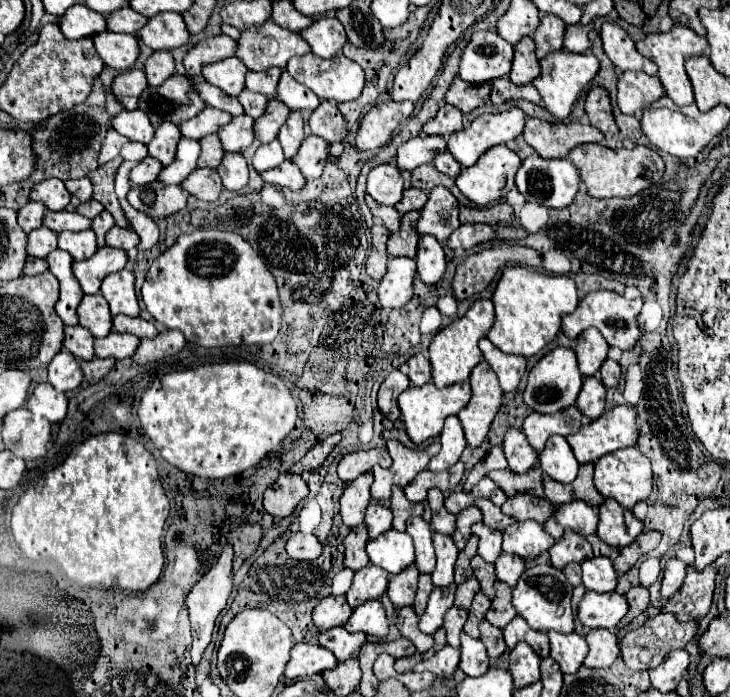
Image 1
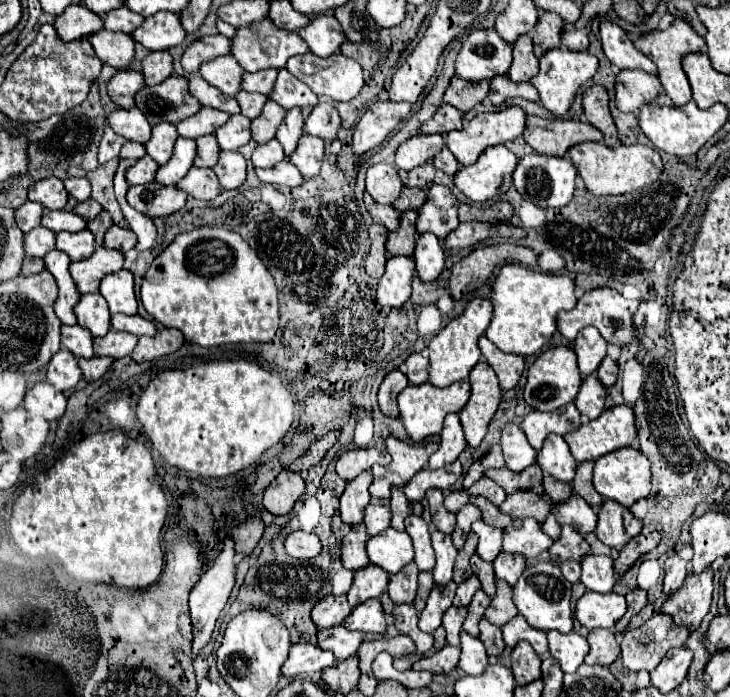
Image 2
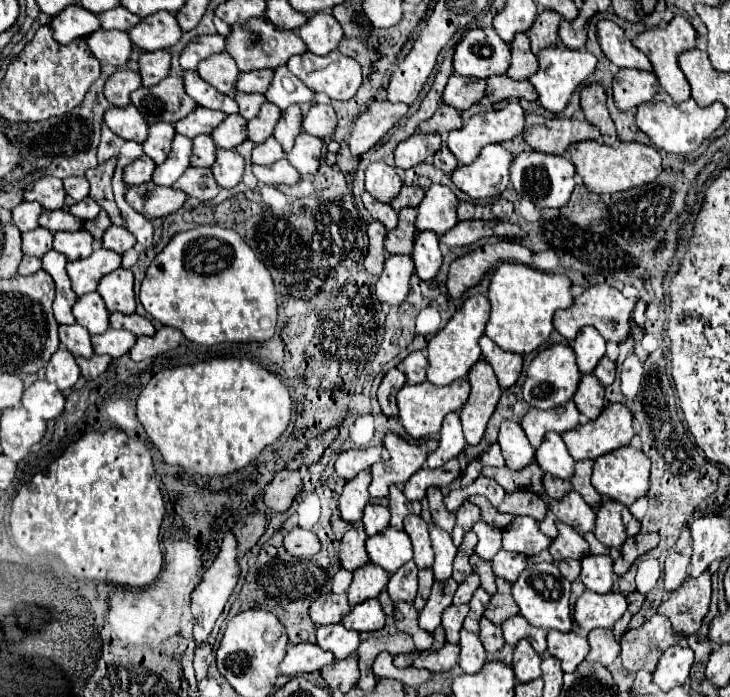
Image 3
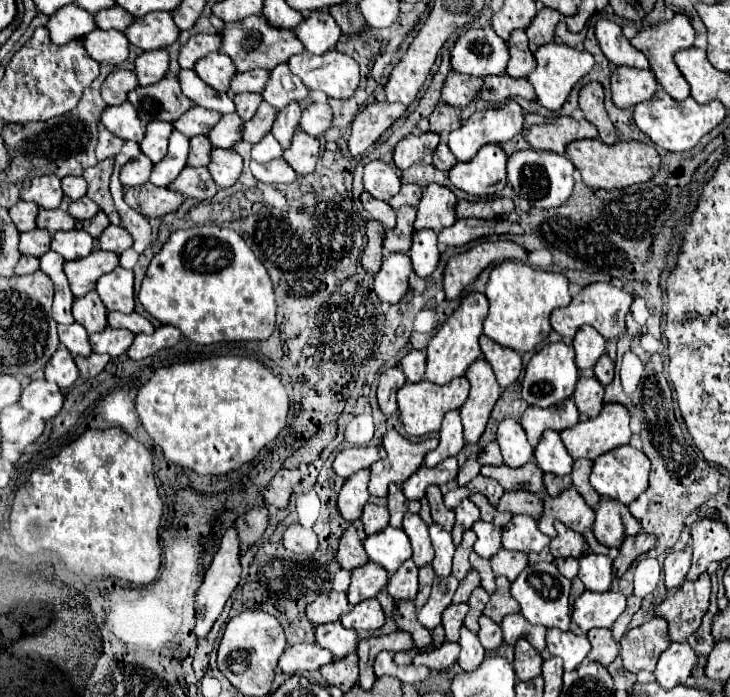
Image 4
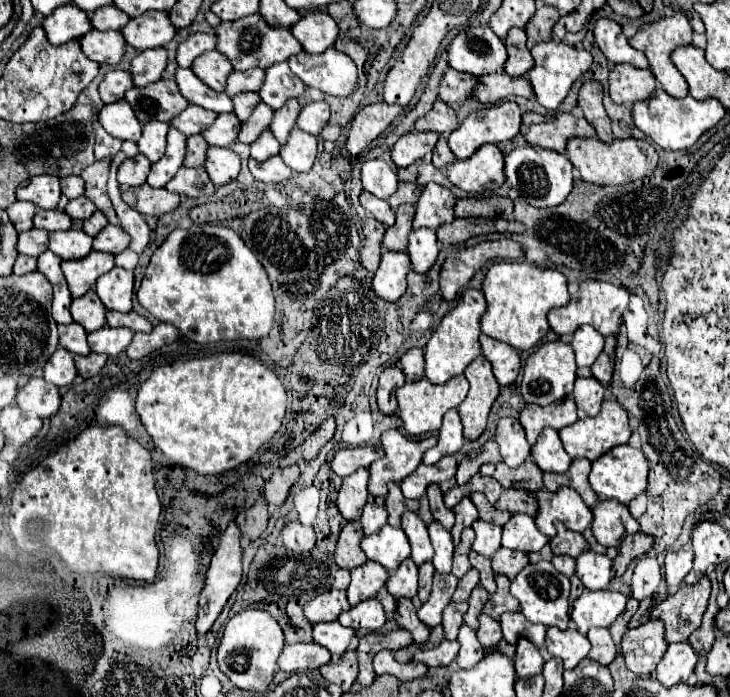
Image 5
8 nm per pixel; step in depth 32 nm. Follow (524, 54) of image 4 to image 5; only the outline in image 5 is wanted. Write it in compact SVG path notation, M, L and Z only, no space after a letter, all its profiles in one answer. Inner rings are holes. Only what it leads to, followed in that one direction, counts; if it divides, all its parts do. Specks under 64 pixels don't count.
M512 28L508 32L506 48L508 48L508 62L504 66L504 72L510 76L526 76L534 64L532 54L526 48L526 32L520 28Z

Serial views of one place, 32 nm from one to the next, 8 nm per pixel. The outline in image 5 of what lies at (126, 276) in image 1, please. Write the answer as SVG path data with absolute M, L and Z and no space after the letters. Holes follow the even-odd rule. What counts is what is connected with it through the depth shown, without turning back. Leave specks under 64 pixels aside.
M118 266L112 268L112 272L98 278L96 294L108 310L130 312L132 310L132 296L134 296L132 270L124 270Z

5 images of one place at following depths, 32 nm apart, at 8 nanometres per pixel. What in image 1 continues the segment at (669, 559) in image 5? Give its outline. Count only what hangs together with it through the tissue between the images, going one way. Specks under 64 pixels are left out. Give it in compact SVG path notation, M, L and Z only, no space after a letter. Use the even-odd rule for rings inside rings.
M672 558L666 562L664 568L664 578L662 578L662 598L672 598L672 594L676 594L684 582L686 576L686 564L678 558Z

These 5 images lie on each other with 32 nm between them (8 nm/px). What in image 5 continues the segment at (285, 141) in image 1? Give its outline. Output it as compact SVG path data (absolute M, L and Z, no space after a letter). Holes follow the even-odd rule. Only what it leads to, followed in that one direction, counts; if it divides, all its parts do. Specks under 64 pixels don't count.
M288 100L280 110L274 112L272 124L270 124L270 132L276 136L276 140L280 144L284 144L284 140L288 140L292 128L296 126L296 116L300 114L300 106L298 100Z

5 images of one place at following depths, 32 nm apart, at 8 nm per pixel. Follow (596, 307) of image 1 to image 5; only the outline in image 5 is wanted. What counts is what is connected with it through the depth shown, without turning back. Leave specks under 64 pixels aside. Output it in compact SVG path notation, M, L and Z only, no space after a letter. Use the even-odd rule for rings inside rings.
M588 280L588 282L580 284L580 290L576 294L572 294L570 302L564 308L550 310L548 322L550 322L550 328L558 336L572 336L576 332L576 328L580 328L582 324L594 326L606 338L608 336L618 336L620 326L622 326L622 316L628 310L628 302L630 302L630 292L628 290L618 288L614 284L608 284L608 282Z

